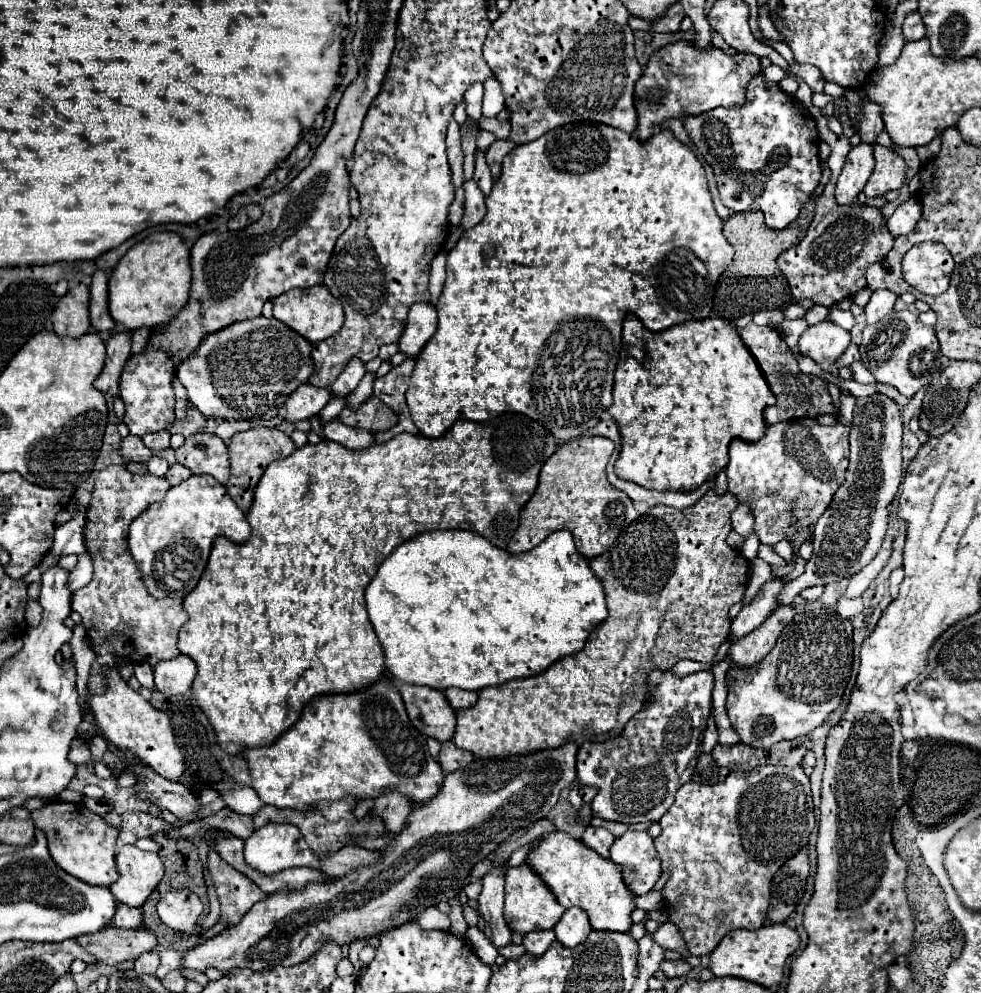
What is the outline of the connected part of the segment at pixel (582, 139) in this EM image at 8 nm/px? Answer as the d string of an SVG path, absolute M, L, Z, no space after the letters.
M579 122L565 124L533 142L517 146L503 160L503 174L487 196L485 218L477 226L465 230L463 236L467 240L459 240L457 246L447 254L447 280L443 284L443 292L437 304L439 326L419 354L415 370L411 374L411 384L407 388L407 406L413 424L423 436L439 438L459 418L485 422L503 412L517 412L543 424L559 440L569 442L583 436L599 424L601 412L611 406L613 374L619 362L621 328L627 314L637 316L651 332L661 332L687 320L709 318L713 308L715 284L733 260L733 246L725 240L721 228L723 220L713 208L701 162L669 130L661 130L643 144L633 134L621 132L617 128L595 122Z

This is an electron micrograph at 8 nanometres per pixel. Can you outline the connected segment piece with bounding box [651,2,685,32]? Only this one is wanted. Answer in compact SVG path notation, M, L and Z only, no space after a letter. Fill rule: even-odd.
M675 2L671 6L671 10L665 12L665 18L661 18L659 22L653 22L653 30L655 32L679 32L679 26L681 26L681 20L685 18L685 12L683 12L683 6L679 6L679 2Z

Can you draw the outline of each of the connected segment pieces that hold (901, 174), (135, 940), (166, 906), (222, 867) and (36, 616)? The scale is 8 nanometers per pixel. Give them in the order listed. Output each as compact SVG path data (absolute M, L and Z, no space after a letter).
M879 144L873 148L873 156L875 170L863 190L865 196L885 196L885 192L901 188L905 184L905 160L897 152Z
M105 926L95 934L77 938L89 954L97 956L103 964L121 964L127 960L137 960L141 954L151 952L157 946L157 938L151 930L125 930L115 926Z
M171 890L157 904L157 914L165 926L179 932L187 932L191 936L206 932L197 924L202 911L203 904L198 895L187 890Z
M209 846L209 848L211 848L209 870L213 874L215 890L217 890L217 896L221 902L221 918L229 920L229 924L233 926L249 912L249 908L255 902L265 900L267 894L255 882L251 882L247 876L243 876L233 866L223 862L219 858L219 854L213 850L213 846Z
M29 600L27 604L27 612L25 612L25 618L27 618L27 624L29 626L37 626L41 622L41 608L37 604L37 600Z

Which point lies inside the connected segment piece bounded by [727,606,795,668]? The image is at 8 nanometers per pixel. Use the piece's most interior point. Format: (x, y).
(750, 649)

